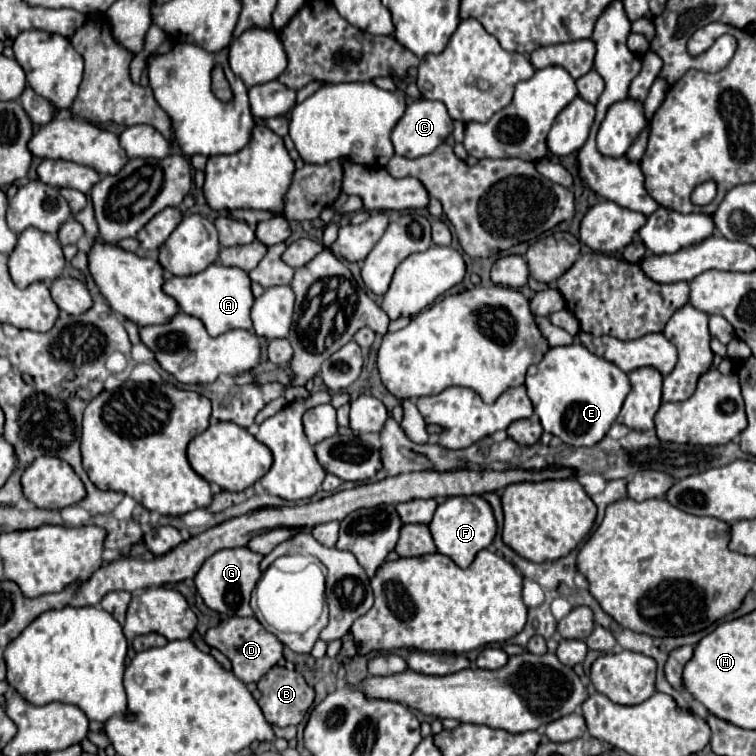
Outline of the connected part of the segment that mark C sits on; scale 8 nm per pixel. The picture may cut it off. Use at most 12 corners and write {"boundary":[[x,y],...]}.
{"boundary":[[417,99],[391,133],[397,155],[429,155],[451,135],[445,103]]}

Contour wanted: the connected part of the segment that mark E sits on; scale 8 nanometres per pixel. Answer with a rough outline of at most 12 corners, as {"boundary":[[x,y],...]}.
{"boundary":[[581,343],[551,347],[525,387],[543,429],[599,443],[631,391]]}

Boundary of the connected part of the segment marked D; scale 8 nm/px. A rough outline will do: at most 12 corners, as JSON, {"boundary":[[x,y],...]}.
{"boundary":[[255,617],[225,619],[203,639],[257,683],[283,643]]}

